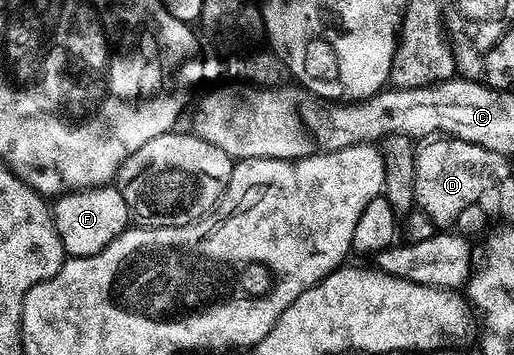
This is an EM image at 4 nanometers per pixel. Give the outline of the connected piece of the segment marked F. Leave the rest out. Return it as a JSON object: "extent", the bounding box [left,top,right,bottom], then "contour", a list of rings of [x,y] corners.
{"extent":[50,183,131,257],"contour":[[[111,183],[63,191],[54,201],[50,206],[51,218],[55,221],[57,235],[67,257],[97,255],[102,249],[109,247],[109,243],[117,239],[117,235],[124,233],[131,221],[131,213],[121,199],[121,191]]]}

